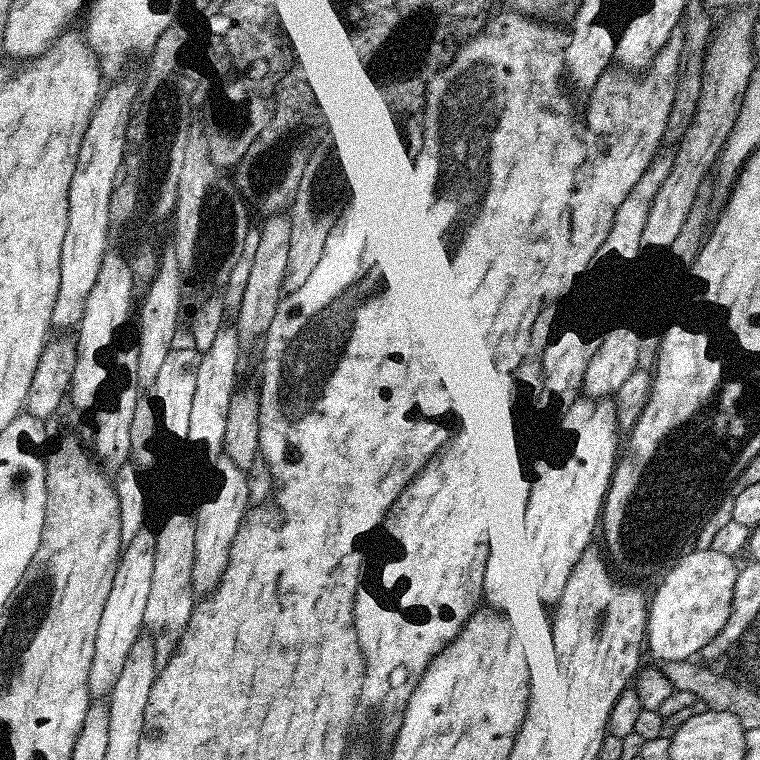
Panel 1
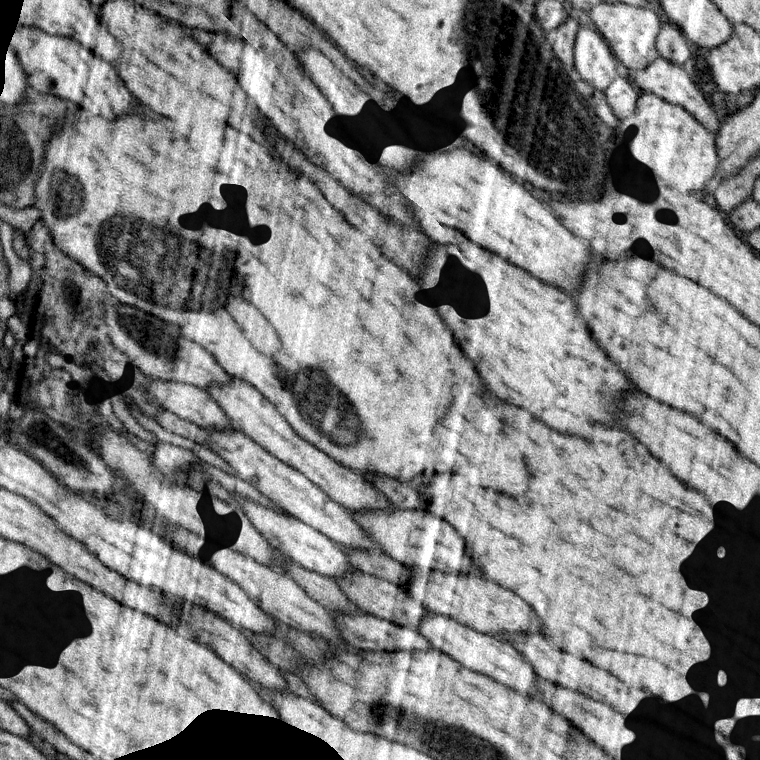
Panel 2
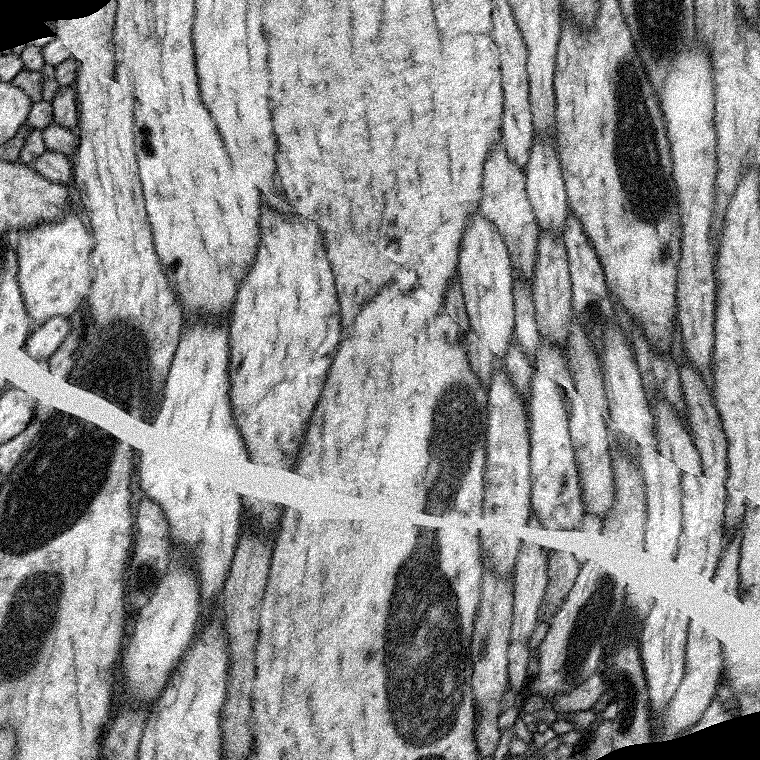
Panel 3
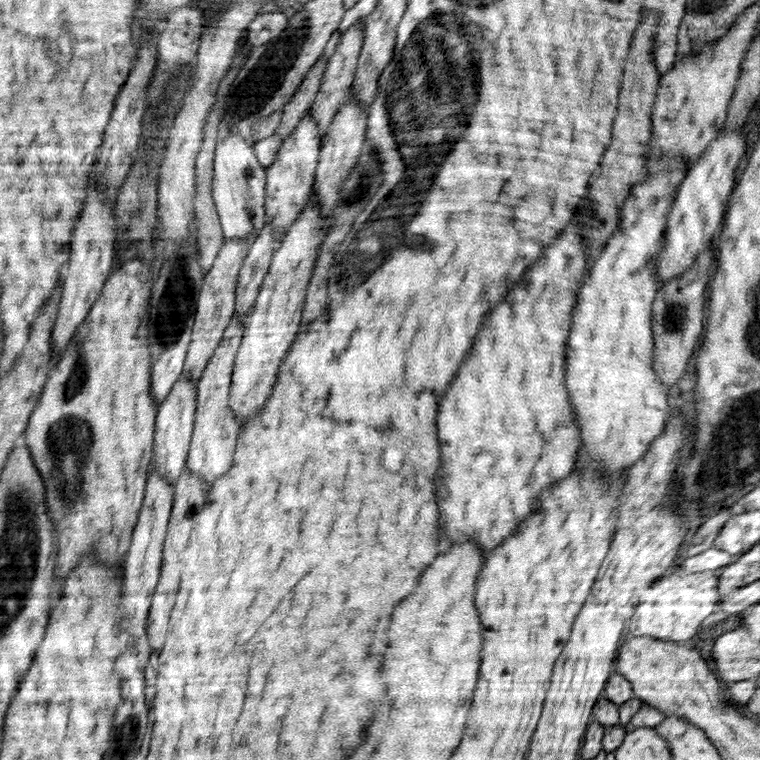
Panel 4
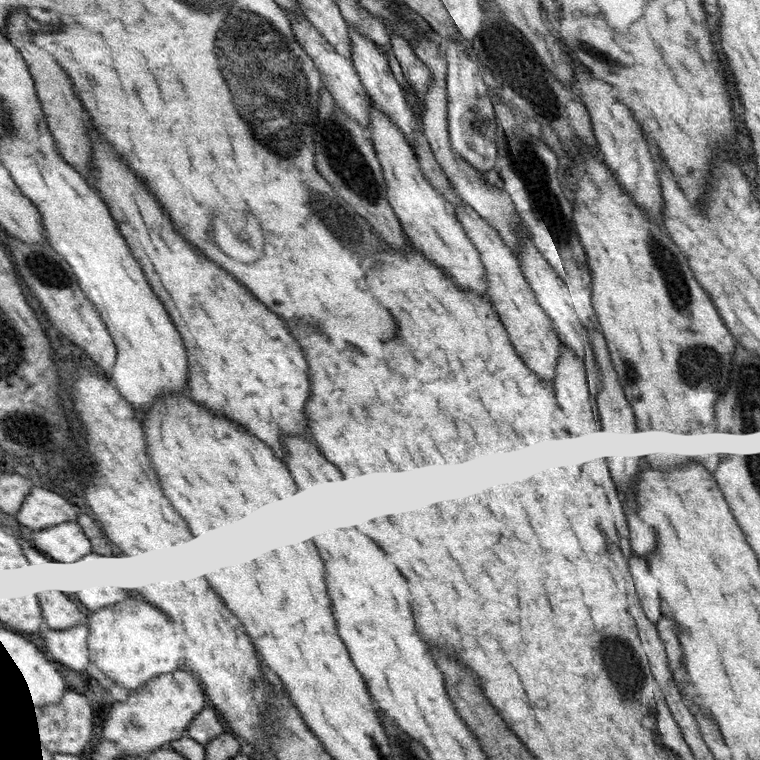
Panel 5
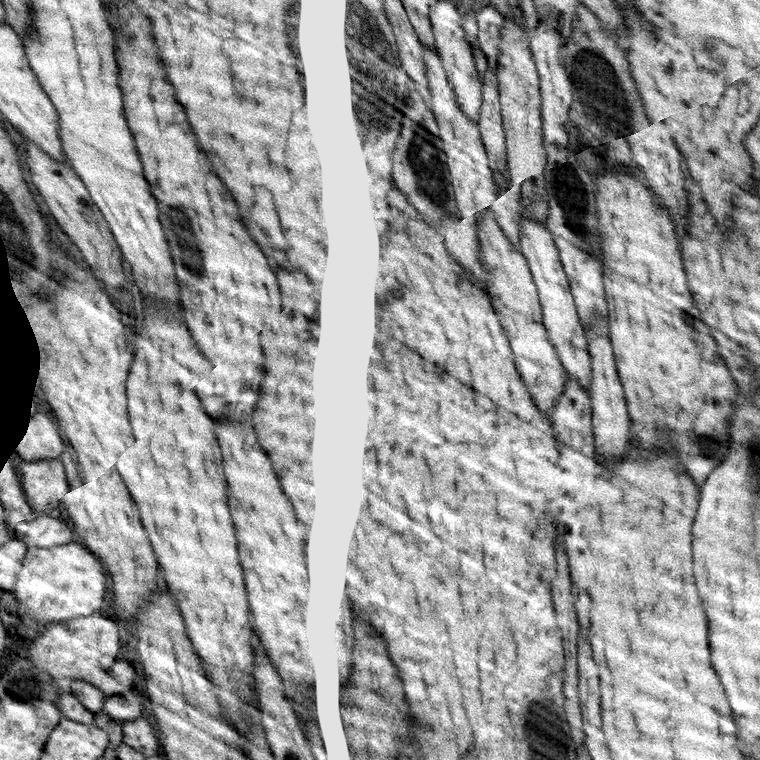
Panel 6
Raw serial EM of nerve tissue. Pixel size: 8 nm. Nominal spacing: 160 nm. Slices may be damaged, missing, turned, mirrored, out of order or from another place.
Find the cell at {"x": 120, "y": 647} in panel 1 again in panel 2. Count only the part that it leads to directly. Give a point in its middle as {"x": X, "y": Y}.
{"x": 477, "y": 650}

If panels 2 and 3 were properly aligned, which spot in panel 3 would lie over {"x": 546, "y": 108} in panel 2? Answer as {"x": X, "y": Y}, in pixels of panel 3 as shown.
{"x": 70, "y": 429}

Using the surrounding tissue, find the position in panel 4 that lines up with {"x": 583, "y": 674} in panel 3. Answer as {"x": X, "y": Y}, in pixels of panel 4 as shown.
{"x": 266, "y": 52}

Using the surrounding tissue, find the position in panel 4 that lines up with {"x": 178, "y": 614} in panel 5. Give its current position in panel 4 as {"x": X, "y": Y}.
{"x": 626, "y": 588}

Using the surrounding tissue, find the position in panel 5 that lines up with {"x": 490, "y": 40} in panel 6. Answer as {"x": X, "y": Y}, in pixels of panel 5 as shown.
{"x": 383, "y": 1}

